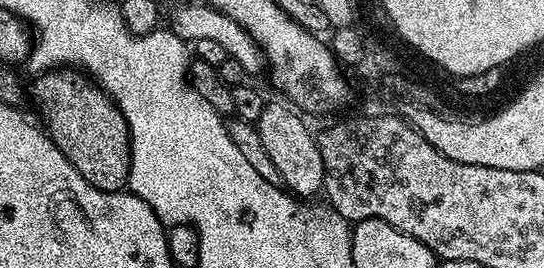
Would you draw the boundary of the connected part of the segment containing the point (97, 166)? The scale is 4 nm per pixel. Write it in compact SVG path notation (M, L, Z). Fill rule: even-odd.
M51 69L41 72L35 79L38 80L31 91L29 88L29 98L30 95L34 98L34 103L42 114L44 130L60 149L63 160L72 164L82 174L84 181L88 181L96 189L127 190L130 181L130 134L120 109L110 96L89 75L78 69Z

